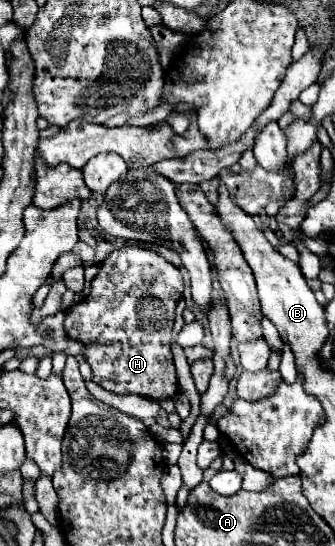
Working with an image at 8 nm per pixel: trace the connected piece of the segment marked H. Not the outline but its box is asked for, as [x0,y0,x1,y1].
[64,244,184,400]

